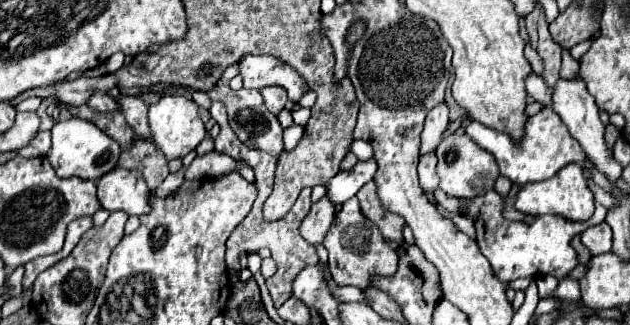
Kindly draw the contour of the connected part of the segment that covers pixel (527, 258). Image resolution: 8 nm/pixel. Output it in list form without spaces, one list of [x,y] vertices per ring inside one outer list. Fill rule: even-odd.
[[[495,189],[473,199],[461,199],[461,215],[473,221],[477,229],[479,249],[489,259],[493,271],[497,273],[497,279],[503,283],[535,275],[555,275],[557,279],[567,279],[571,271],[579,265],[577,251],[571,247],[571,239],[587,227],[601,223],[607,213],[607,209],[597,203],[595,213],[589,221],[569,221],[557,215],[541,215],[533,223],[523,223],[507,221],[503,217],[501,211],[505,207],[505,201],[507,197],[499,195]]]

